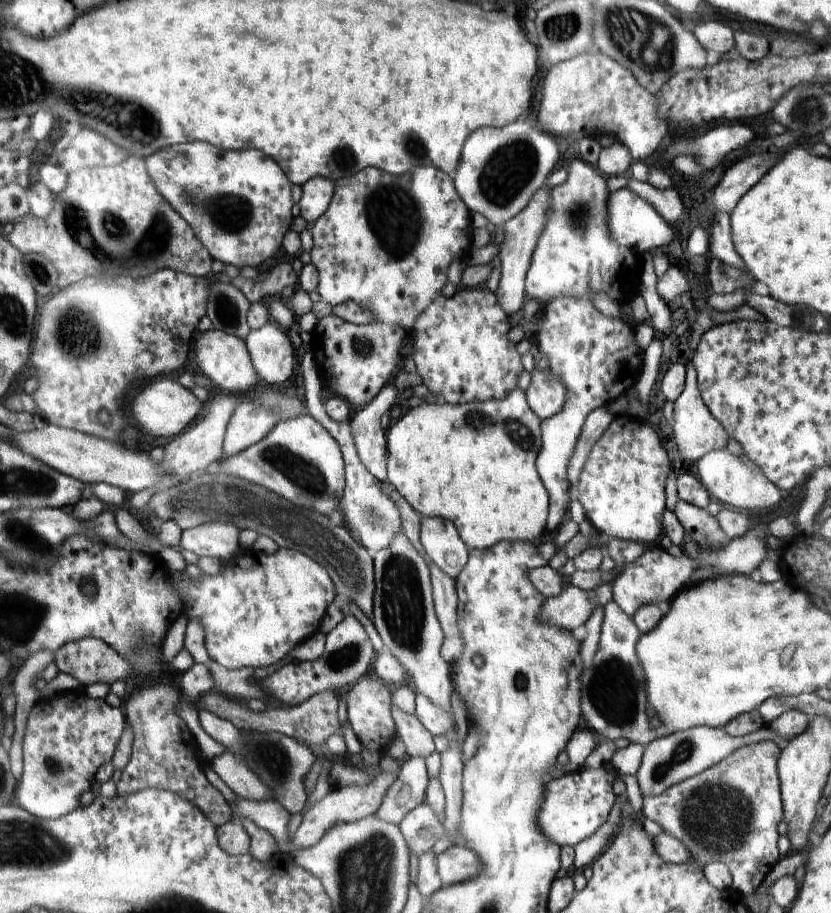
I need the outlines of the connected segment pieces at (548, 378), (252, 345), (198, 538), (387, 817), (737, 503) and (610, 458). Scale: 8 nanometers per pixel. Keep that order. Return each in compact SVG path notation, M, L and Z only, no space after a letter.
M534 367L525 393L534 414L542 421L558 414L565 401L565 386L549 368L537 370Z
M269 322L251 330L245 342L261 384L274 388L278 380L288 380L294 372L294 350L286 334Z
M210 521L185 529L181 533L179 548L199 557L212 556L223 561L232 560L241 548L238 541L240 530L232 523Z
M411 757L404 763L401 769L399 769L396 780L388 787L381 805L375 814L387 823L399 825L406 814L425 802L425 792L428 783L429 778L426 772L425 759L422 757Z
M726 448L716 449L694 462L692 469L720 506L729 504L740 511L766 510L780 502L780 490L770 482L761 467L744 454L736 456Z
M630 414L614 416L604 434L592 445L584 466L579 474L575 487L575 495L584 507L587 520L598 532L606 533L609 537L642 543L646 548L660 534L662 514L666 510L665 482L671 471L670 460L666 450L660 444L654 428L642 424L636 416Z

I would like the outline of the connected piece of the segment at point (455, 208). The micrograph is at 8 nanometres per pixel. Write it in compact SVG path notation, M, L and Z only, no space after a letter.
M416 166L408 174L394 176L376 168L362 170L362 174L338 179L338 194L330 201L326 218L317 218L311 229L313 247L311 263L317 268L317 292L321 300L332 306L342 302L357 302L377 316L378 323L396 325L403 329L414 326L422 310L438 296L446 284L446 268L460 254L466 257L472 238L470 212L457 193L452 174L432 168Z

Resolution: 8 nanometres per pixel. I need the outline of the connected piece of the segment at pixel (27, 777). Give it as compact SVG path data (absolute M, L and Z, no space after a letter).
M80 688L40 699L25 736L25 773L17 792L20 806L45 819L59 819L76 810L96 771L113 760L125 726L120 707L112 708L104 699L92 700Z

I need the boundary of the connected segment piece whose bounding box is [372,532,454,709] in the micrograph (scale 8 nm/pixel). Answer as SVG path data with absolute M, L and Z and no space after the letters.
M403 532L393 538L391 545L385 551L372 554L372 557L374 571L373 624L384 648L388 649L400 661L407 676L412 678L416 692L426 695L438 705L451 709L450 695L454 689L451 683L452 671L451 666L441 655L444 635L435 613L430 567L427 560L414 548Z

